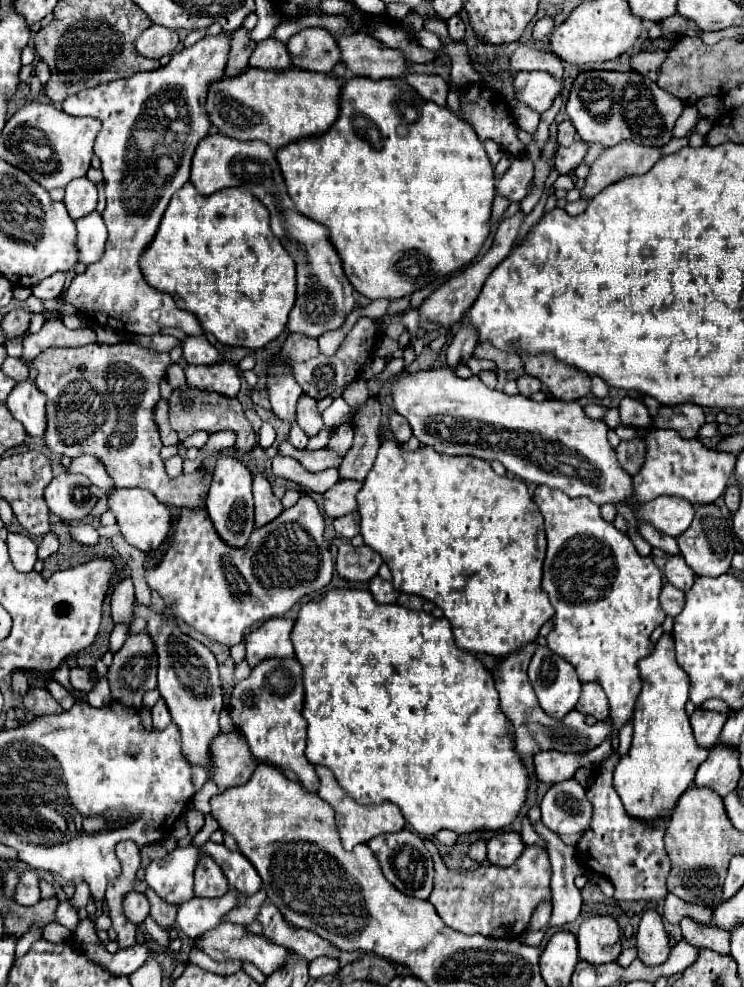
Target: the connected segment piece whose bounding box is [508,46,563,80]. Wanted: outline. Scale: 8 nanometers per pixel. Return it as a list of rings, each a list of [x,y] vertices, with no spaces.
[[[518,46],[514,54],[510,56],[508,62],[510,72],[520,72],[520,70],[544,70],[548,74],[554,74],[556,80],[563,77],[563,66],[560,64],[560,58],[550,54],[550,52],[538,52],[526,46]]]

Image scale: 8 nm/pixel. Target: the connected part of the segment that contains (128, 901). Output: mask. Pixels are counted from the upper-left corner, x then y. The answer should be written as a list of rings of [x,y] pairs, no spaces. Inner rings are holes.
[[[130,892],[130,894],[126,894],[126,898],[124,898],[124,902],[122,902],[122,910],[124,910],[124,914],[126,914],[126,918],[128,918],[130,922],[140,924],[140,922],[144,922],[144,918],[148,916],[150,904],[148,904],[148,900],[144,898],[144,894],[140,894],[140,892]]]

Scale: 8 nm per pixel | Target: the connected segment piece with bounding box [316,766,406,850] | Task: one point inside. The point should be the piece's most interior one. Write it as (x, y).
(356, 823)

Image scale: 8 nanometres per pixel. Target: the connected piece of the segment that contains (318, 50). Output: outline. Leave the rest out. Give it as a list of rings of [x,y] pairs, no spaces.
[[[322,26],[304,28],[288,40],[288,50],[292,64],[302,70],[330,72],[340,62],[340,48],[332,36]]]

